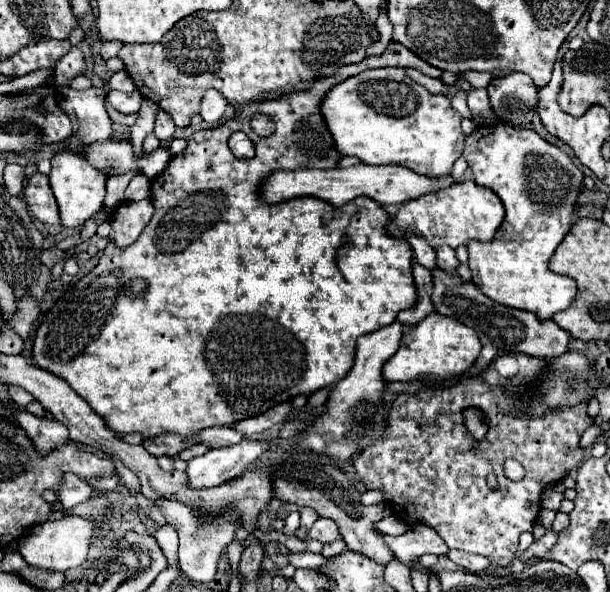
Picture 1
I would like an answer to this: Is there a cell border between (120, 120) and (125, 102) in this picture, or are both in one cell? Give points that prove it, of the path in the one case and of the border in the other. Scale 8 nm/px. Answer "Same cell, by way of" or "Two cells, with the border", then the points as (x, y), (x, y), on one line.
Two cells, with the border (106, 101), (108, 101), (108, 103), (110, 103), (110, 105), (120, 113), (138, 113)

